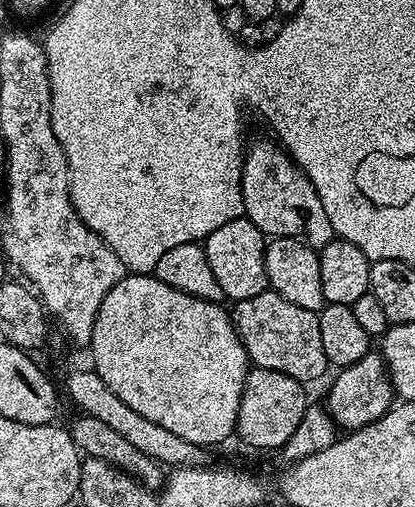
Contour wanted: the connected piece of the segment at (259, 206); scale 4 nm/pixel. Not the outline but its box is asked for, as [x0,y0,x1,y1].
[242,138,335,249]

